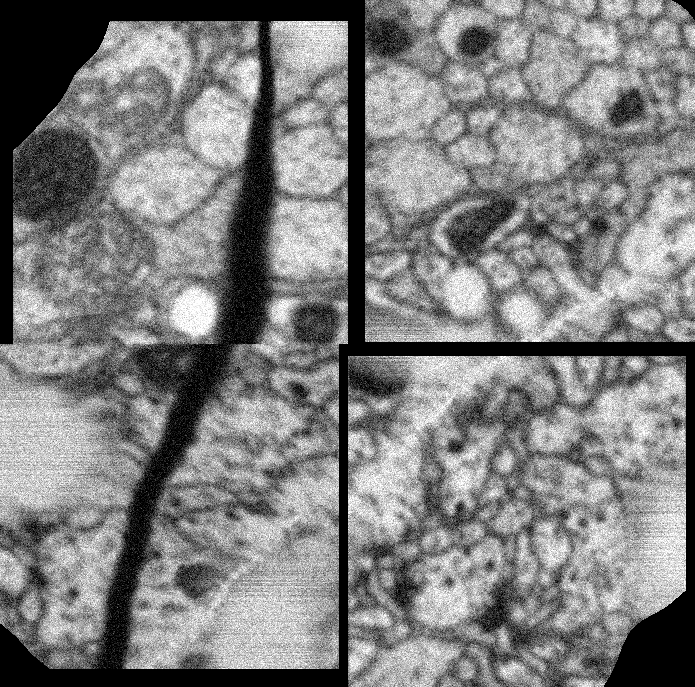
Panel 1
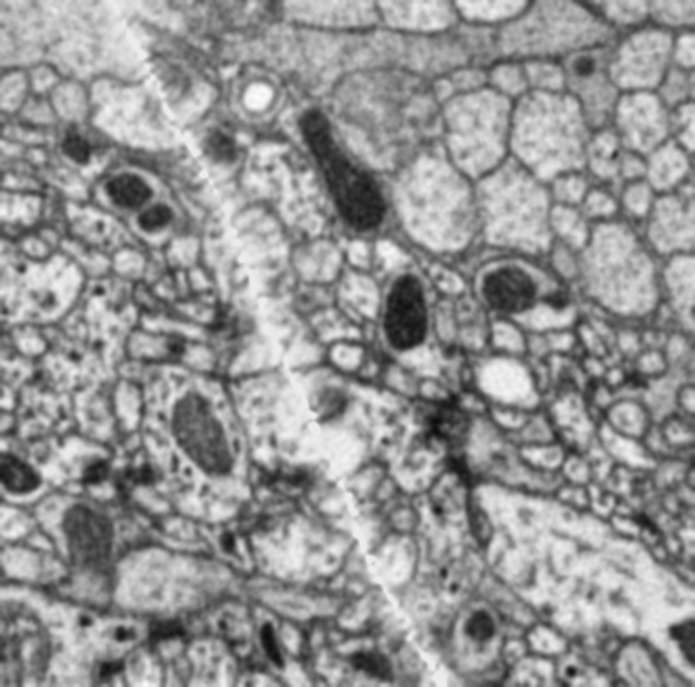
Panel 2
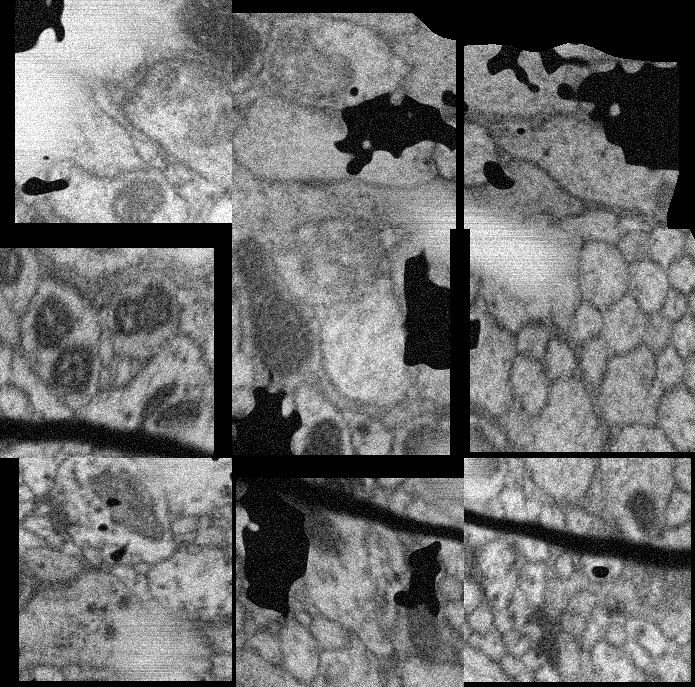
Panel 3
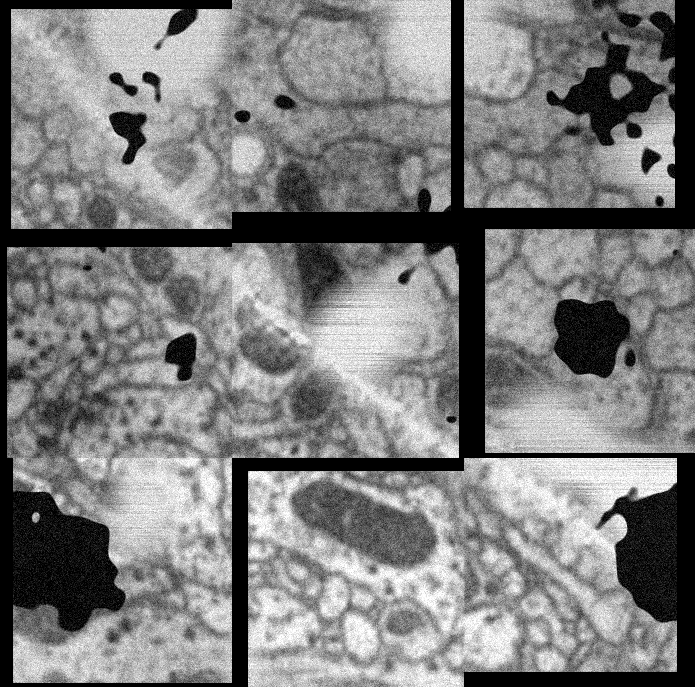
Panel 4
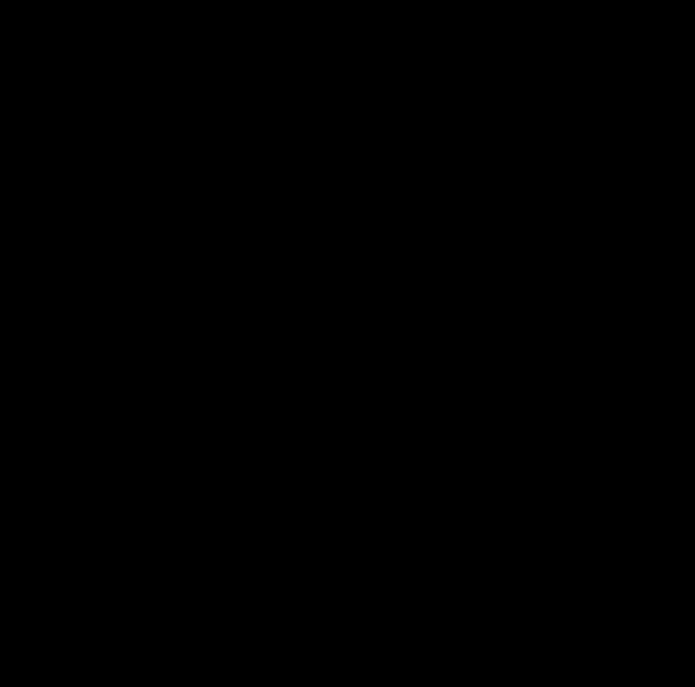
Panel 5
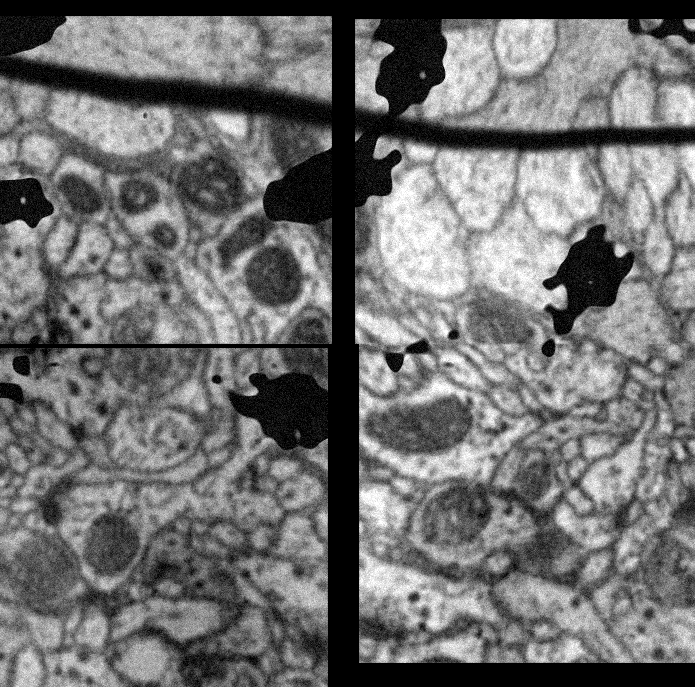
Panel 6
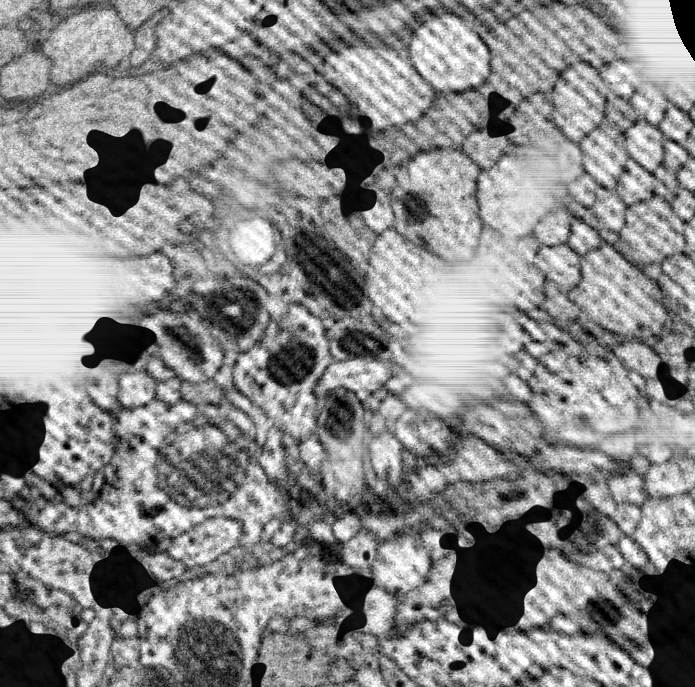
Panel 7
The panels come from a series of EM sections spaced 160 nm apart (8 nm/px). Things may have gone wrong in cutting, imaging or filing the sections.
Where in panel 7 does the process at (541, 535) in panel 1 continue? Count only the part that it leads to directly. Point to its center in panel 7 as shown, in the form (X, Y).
(404, 562)

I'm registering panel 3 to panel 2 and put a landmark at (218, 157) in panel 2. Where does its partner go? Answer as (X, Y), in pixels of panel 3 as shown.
(151, 299)

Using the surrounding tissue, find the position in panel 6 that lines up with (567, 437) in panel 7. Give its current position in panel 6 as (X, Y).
(546, 404)

